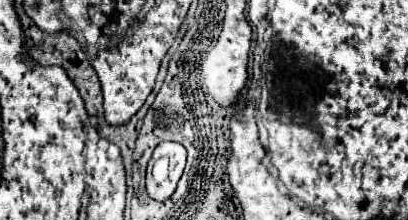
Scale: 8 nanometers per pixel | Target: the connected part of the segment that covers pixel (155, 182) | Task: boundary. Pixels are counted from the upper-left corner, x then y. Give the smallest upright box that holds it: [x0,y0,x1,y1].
[147,142,187,200]

